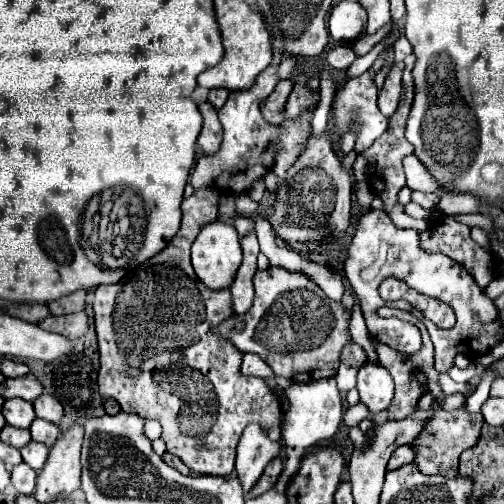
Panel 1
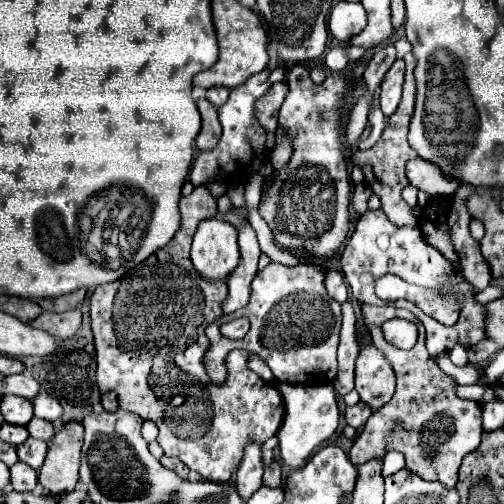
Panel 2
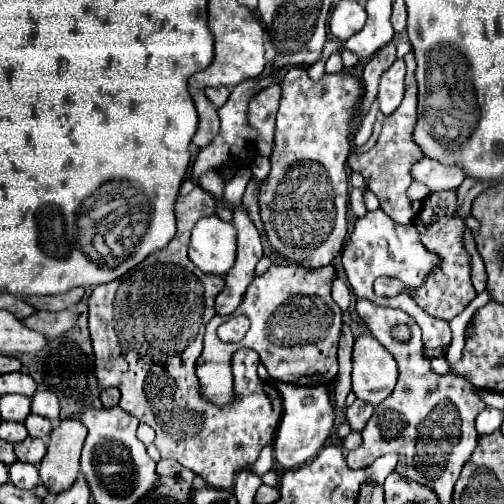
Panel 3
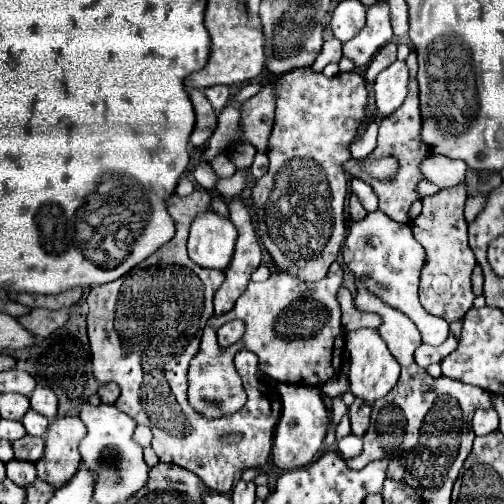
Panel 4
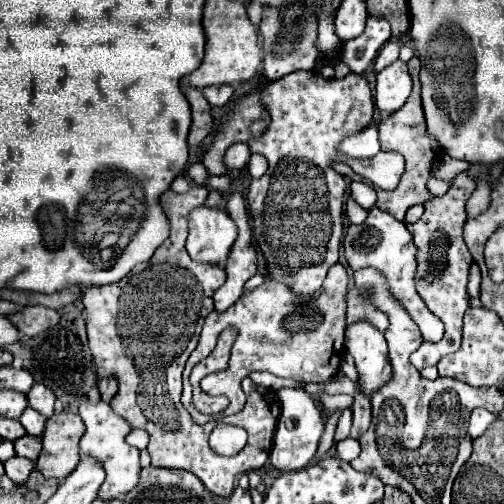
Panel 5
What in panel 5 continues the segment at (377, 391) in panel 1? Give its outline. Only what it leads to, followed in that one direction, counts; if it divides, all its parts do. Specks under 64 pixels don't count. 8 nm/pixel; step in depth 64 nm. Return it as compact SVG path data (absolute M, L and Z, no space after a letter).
M354 322L346 328L346 352L350 352L356 360L358 368L358 384L362 394L372 394L380 386L384 386L390 376L392 368L388 362L388 346L384 334L376 330L368 322Z

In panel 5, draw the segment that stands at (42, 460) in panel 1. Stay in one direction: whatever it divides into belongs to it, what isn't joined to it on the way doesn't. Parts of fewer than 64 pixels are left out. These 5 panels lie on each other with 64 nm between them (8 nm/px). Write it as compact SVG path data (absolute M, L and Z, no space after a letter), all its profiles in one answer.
M26 434L26 436L22 436L20 440L16 440L14 446L16 446L16 454L18 454L18 456L36 460L38 454L40 454L40 450L42 450L42 440L40 440L38 436Z

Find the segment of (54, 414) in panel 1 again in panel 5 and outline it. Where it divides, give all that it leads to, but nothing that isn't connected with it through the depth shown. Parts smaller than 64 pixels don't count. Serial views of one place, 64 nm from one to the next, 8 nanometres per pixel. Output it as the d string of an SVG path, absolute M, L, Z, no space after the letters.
M34 384L30 388L30 392L26 394L26 398L28 398L28 404L34 410L38 410L42 416L46 416L46 418L52 416L52 412L54 412L54 400L56 398L54 398L54 392L50 388L46 388L44 384Z

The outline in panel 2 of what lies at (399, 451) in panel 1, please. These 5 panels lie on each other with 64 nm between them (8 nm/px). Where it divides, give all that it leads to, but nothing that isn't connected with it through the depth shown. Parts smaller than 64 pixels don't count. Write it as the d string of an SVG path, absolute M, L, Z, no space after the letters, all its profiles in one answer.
M388 452L384 458L382 458L382 476L390 476L398 470L404 468L404 454L400 452Z

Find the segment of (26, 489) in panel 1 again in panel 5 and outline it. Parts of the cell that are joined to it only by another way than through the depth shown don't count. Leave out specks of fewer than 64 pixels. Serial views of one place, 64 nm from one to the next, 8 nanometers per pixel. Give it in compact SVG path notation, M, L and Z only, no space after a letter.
M12 456L12 460L6 460L6 462L4 462L6 476L8 476L10 480L14 480L16 484L26 482L32 466L34 466L32 460L24 460L24 458L20 458L20 456Z

